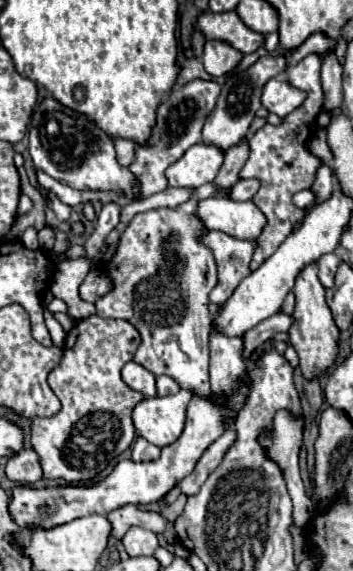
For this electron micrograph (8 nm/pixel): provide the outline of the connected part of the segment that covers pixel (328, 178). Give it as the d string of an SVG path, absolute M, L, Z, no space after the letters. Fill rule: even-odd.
M321 165L321 169L317 171L317 179L311 187L313 191L317 191L317 203L325 201L331 197L331 191L333 191L333 175L331 175L331 167L329 165Z

